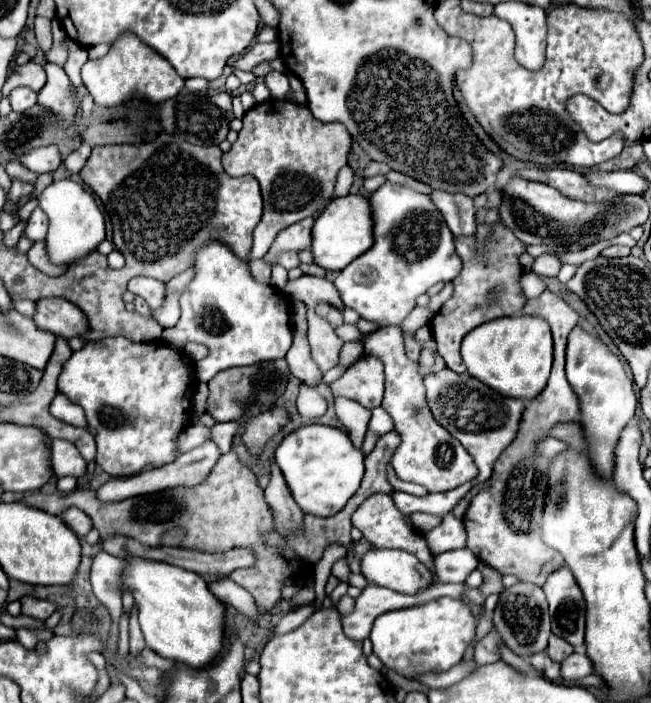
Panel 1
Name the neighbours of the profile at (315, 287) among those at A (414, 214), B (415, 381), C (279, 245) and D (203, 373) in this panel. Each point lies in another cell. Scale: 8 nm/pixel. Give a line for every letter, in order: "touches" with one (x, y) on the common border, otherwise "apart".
A: touches (339, 294)
B: apart
C: apart
D: touches (288, 294)

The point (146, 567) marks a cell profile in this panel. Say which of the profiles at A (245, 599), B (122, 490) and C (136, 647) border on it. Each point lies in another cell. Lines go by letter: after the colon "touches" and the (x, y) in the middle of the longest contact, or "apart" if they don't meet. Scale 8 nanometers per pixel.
A: touches (213, 594)
B: apart
C: touches (139, 626)

